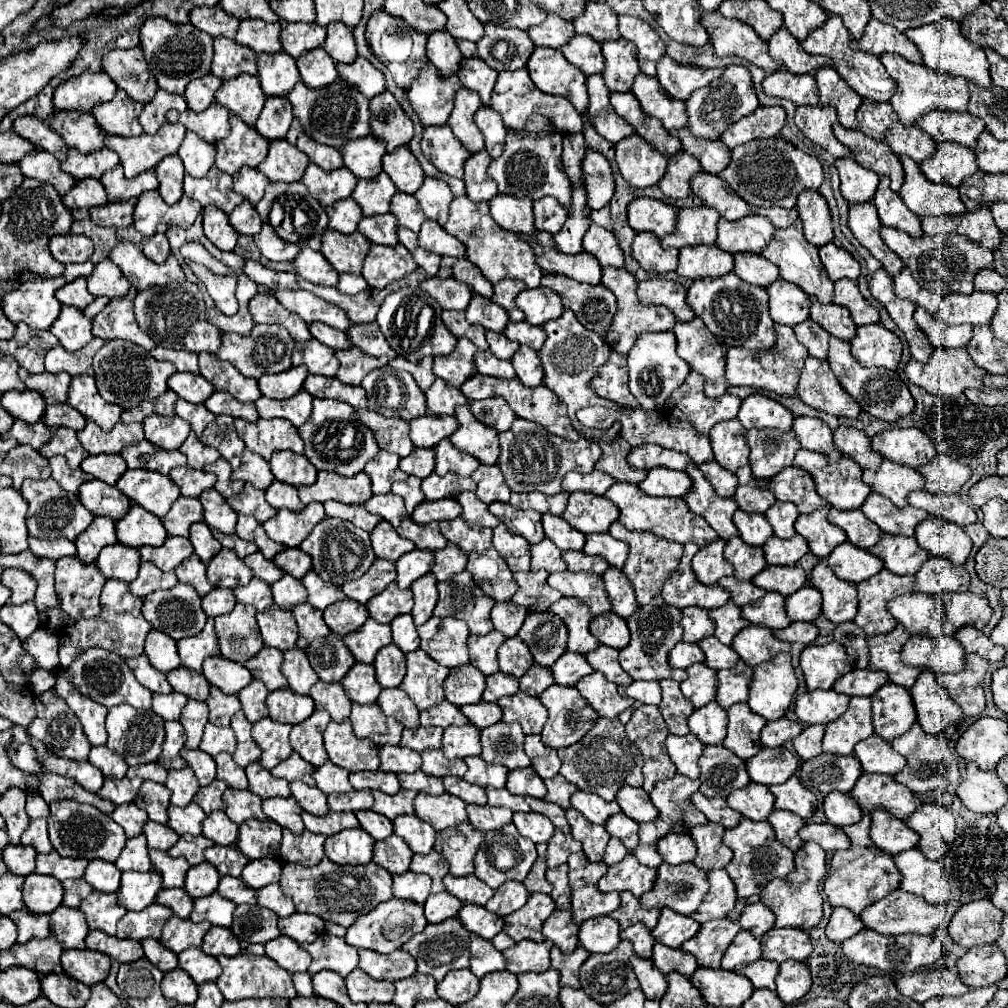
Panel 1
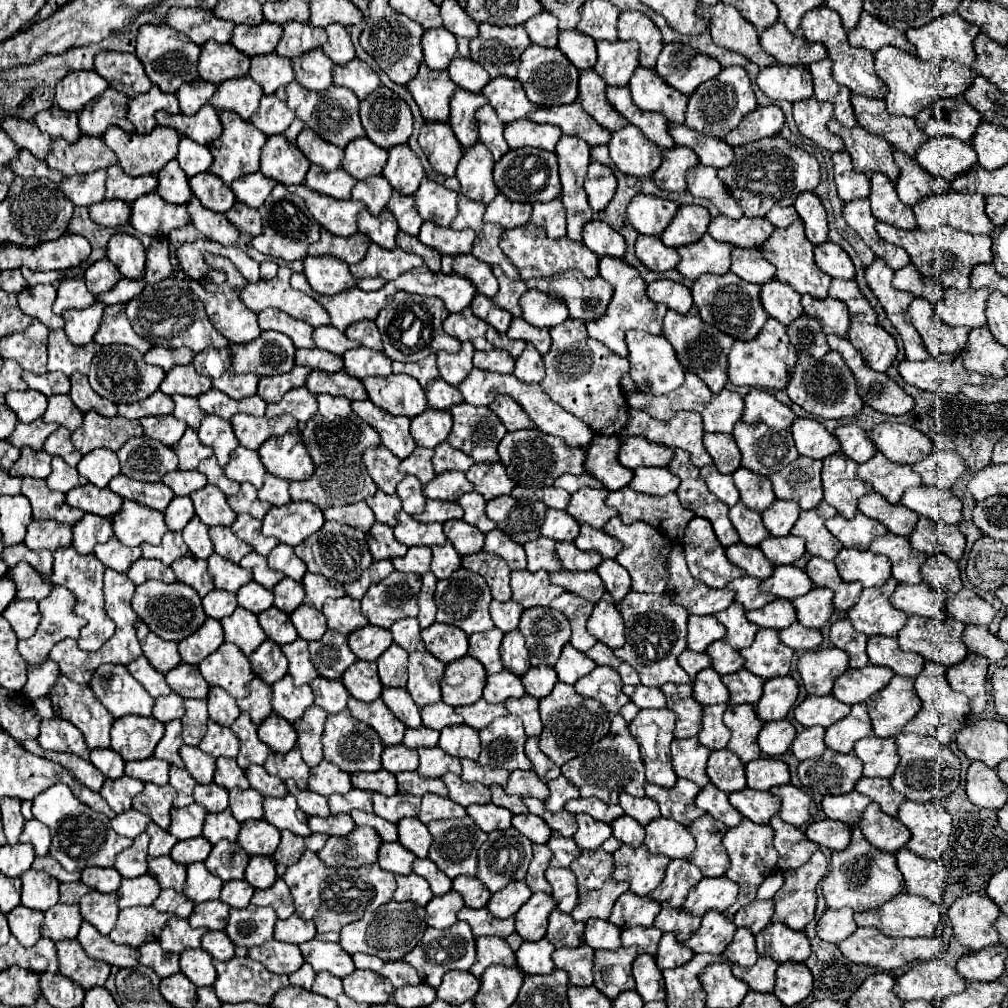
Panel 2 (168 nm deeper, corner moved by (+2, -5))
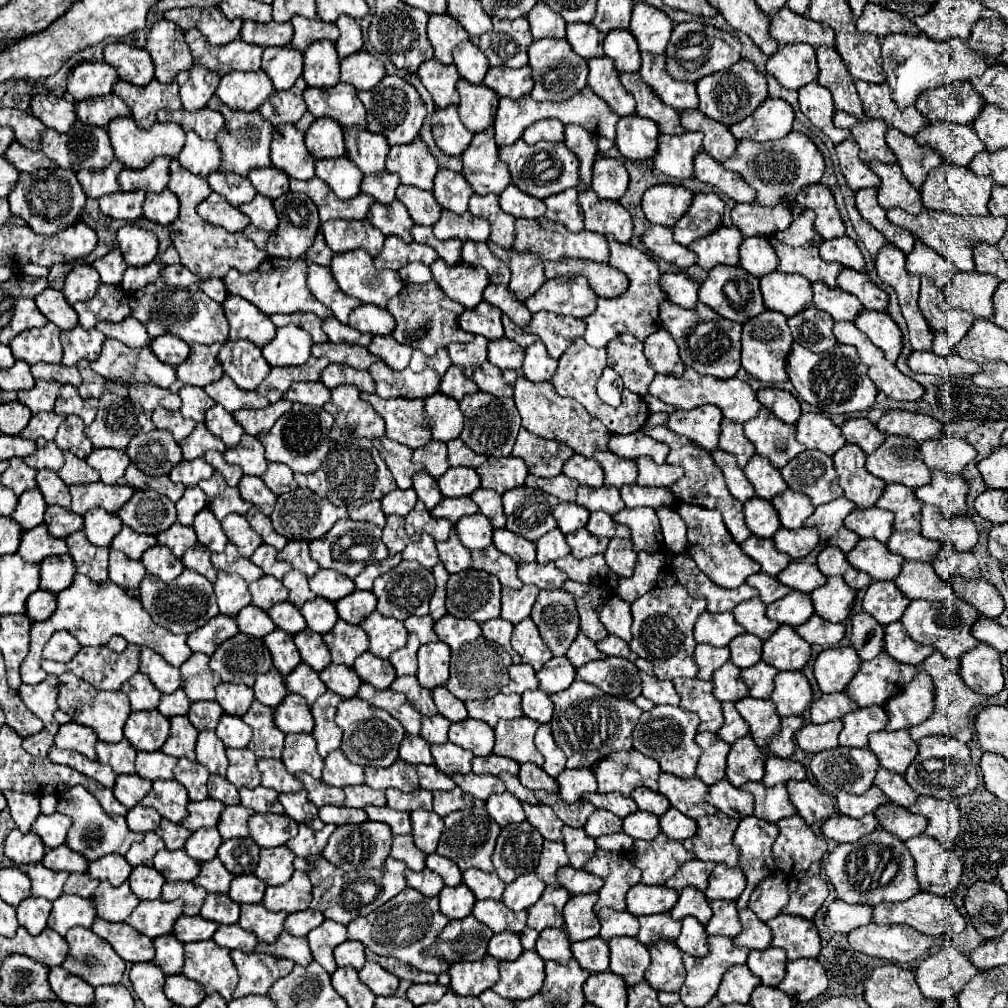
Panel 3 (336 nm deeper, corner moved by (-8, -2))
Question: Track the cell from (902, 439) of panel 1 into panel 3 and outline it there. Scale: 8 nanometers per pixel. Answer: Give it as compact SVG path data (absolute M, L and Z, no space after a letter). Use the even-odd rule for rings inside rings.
M893 410L883 414L877 422L877 428L887 436L907 436L917 442L935 440L935 436L943 436L943 426L935 418L905 410Z

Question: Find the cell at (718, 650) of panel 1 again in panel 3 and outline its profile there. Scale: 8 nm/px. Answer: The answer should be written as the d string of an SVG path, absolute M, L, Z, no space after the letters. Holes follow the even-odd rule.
M741 634L735 636L729 642L731 650L731 662L739 668L749 668L761 660L761 640L753 634Z

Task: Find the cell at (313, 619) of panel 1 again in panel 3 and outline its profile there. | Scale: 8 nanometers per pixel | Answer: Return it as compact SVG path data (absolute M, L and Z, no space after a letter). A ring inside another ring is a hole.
M315 598L311 602L307 602L303 608L301 608L301 614L305 616L307 620L307 626L313 630L313 632L319 632L319 634L327 634L335 622L337 622L337 612L335 612L335 606L333 602L329 600L323 600L323 598Z

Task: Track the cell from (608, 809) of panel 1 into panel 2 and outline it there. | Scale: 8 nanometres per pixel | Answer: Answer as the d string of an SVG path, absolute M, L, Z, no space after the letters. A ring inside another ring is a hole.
M579 797L575 801L567 801L565 809L571 811L571 813L587 813L593 819L603 821L603 823L611 823L613 819L617 819L617 817L623 815L621 805L607 805L607 803L603 803L601 799L595 799L595 797L593 799Z

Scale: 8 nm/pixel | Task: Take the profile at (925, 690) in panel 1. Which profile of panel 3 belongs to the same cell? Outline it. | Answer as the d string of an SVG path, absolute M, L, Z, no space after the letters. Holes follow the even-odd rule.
M935 650L923 662L923 668L927 670L927 674L931 674L933 684L935 684L935 710L933 710L931 718L927 718L925 722L909 728L911 738L917 742L923 736L945 734L945 736L953 736L953 738L957 738L961 742L969 742L973 738L973 714L975 714L975 708L985 704L985 698L981 694L973 692L969 686L963 684L961 676L959 676L959 660L947 658L939 650Z

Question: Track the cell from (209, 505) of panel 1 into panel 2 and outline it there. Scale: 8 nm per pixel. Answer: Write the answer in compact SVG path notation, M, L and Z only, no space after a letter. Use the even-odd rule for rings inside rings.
M207 483L203 489L193 491L191 493L193 505L195 505L195 513L197 517L207 525L207 527L215 527L215 525L233 525L237 513L227 505L227 497L211 483Z

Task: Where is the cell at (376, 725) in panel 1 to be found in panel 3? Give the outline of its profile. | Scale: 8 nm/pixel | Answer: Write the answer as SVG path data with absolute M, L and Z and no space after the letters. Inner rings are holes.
M361 684L359 694L361 700L369 702L375 708L387 710L395 720L399 720L407 734L419 734L421 730L421 714L407 702L407 698L393 690L375 690L369 684Z

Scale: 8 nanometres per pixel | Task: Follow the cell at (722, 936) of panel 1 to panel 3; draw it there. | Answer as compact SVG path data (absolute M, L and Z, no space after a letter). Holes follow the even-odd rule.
M713 900L711 908L713 908L713 918L705 926L705 932L709 936L719 936L721 934L721 936L727 936L727 938L735 938L741 932L735 902L731 902L731 900Z

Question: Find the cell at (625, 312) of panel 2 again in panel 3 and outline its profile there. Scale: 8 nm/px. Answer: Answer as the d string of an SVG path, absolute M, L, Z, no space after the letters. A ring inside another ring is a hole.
M607 238L607 242L609 242L609 264L613 268L617 268L619 272L625 272L625 276L629 278L629 288L619 298L613 298L607 302L603 302L603 298L599 298L597 310L591 316L583 318L587 324L583 338L587 340L587 344L591 344L595 348L607 346L619 334L631 334L643 342L649 334L653 334L655 330L661 328L659 304L667 298L659 288L661 272L657 268L657 262L653 262L647 254L639 252L631 244L619 244L619 242L615 242L615 238Z

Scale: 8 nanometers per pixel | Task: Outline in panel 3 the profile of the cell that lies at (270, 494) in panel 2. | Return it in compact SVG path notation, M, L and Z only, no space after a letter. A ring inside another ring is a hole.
M275 462L269 464L263 480L273 490L273 494L277 494L277 496L281 496L281 494L291 492L291 490L297 488L291 468L289 466L283 466L283 464L275 464Z

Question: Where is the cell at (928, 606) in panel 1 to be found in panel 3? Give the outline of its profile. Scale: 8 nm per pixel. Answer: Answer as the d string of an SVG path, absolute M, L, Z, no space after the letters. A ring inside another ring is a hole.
M905 562L895 584L909 600L943 602L953 594L951 586L931 568L931 564L921 562Z

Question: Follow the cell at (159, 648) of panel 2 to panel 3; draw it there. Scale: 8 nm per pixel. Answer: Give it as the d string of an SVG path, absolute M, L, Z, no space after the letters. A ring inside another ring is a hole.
M77 574L73 584L57 594L57 608L51 614L51 618L41 624L31 626L31 648L29 648L27 660L23 660L23 664L21 664L23 684L39 684L47 676L47 672L41 668L41 662L43 662L41 650L43 650L45 642L51 638L51 634L57 630L71 632L79 640L81 646L105 646L113 634L119 634L127 642L153 648L171 666L181 666L193 654L185 642L187 636L167 632L167 628L161 628L159 624L155 624L151 620L151 616L143 610L139 600L133 600L123 588L119 588L111 580L93 582L87 576Z

